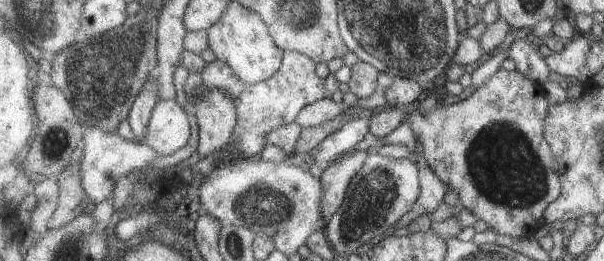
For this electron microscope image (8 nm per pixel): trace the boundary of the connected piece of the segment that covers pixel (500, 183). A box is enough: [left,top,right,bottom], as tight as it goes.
[406,68,563,240]

